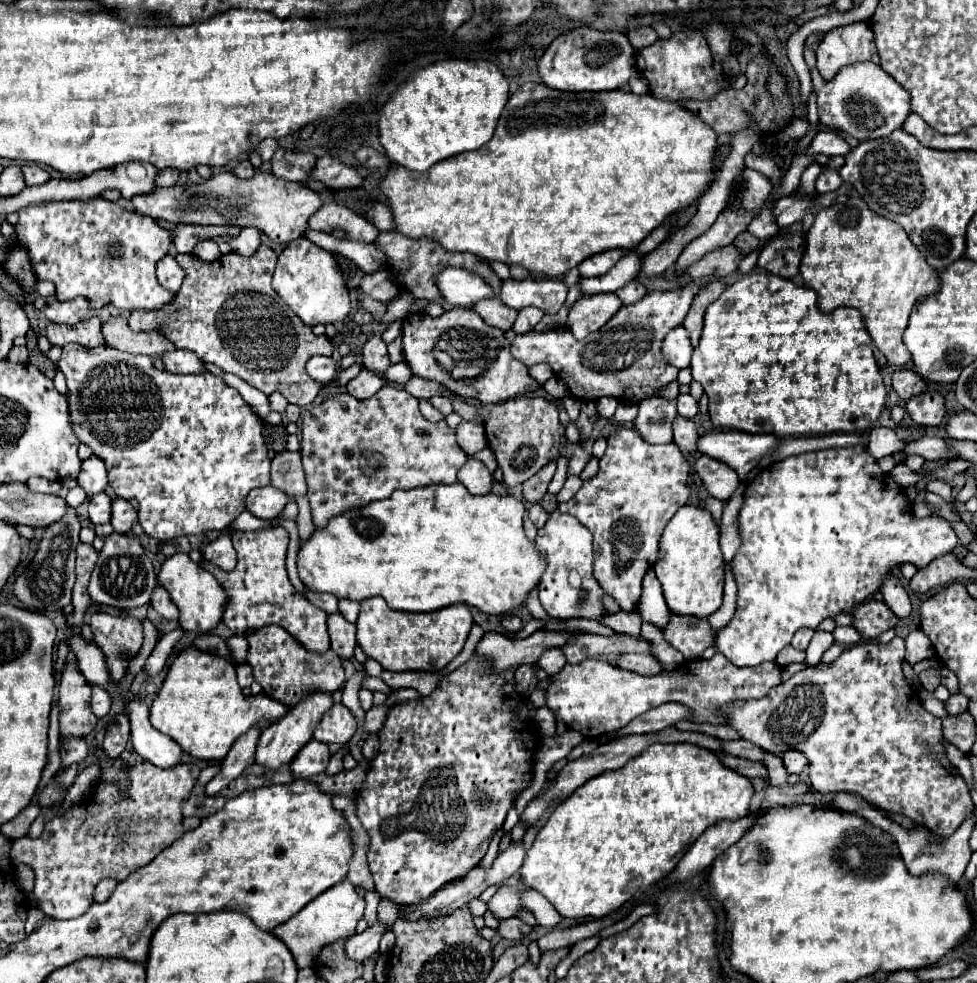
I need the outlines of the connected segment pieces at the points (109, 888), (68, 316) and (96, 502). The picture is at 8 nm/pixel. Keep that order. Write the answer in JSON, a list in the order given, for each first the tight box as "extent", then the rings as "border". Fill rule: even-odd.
[{"extent":[95,879,117,903],"border":[[[103,879],[97,885],[97,889],[95,889],[95,901],[99,901],[99,903],[107,901],[111,897],[111,893],[115,891],[115,887],[117,887],[117,881],[115,879]]]},{"extent":[35,297,91,325],"border":[[[37,297],[35,309],[41,311],[49,321],[63,325],[77,325],[87,315],[91,315],[91,301],[83,297],[75,297],[67,303],[59,303],[55,297]]]},{"extent":[89,493,111,525],"border":[[[99,493],[89,499],[89,519],[93,525],[111,523],[111,499],[107,493]]]}]

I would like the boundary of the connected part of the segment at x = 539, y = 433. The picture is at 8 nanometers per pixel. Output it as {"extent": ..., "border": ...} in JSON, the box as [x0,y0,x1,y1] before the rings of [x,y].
{"extent":[485,399,591,487],"border":[[[511,399],[493,407],[489,419],[485,419],[485,433],[489,447],[493,449],[499,469],[503,471],[509,487],[523,485],[543,465],[555,461],[559,455],[569,457],[569,475],[580,475],[591,459],[579,445],[565,445],[565,429],[559,423],[557,407],[547,399]]]}

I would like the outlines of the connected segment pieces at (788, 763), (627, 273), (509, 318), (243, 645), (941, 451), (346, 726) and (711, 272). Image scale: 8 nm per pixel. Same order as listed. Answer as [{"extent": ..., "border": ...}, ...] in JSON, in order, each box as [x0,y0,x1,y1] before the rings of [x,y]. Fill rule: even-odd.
[{"extent":[781,751,807,773],"border":[[[785,751],[783,755],[781,755],[781,759],[783,759],[783,763],[785,763],[785,769],[787,769],[787,773],[801,773],[803,771],[803,767],[807,765],[807,757],[801,753],[801,751]]]},{"extent":[581,251,641,295],"border":[[[627,251],[623,259],[619,259],[619,263],[603,277],[599,279],[583,279],[581,277],[581,289],[585,295],[593,295],[593,293],[613,293],[617,289],[621,289],[625,283],[633,281],[637,277],[637,271],[641,267],[641,257],[635,255],[633,251]]]},{"extent":[473,299,517,331],"border":[[[481,299],[473,309],[485,319],[485,323],[503,331],[509,331],[517,319],[517,311],[505,307],[505,303],[501,303],[499,299]]]},{"extent":[227,635,247,663],"border":[[[233,635],[227,639],[227,647],[231,651],[231,661],[233,663],[243,663],[247,657],[247,639],[241,635]]]},{"extent":[897,437,955,465],"border":[[[921,437],[917,441],[909,441],[905,443],[905,447],[901,449],[897,461],[903,465],[907,457],[911,455],[921,455],[928,460],[955,459],[955,453],[949,449],[949,440],[941,439],[941,437]]]},{"extent":[313,703,357,745],"border":[[[335,703],[325,717],[321,719],[321,723],[317,725],[313,737],[321,743],[337,743],[337,745],[345,745],[357,729],[357,721],[353,717],[353,713],[343,707],[341,703]]]},{"extent":[689,245,743,279],"border":[[[727,245],[713,253],[707,253],[697,265],[693,265],[689,269],[689,275],[693,279],[699,279],[699,277],[723,279],[723,277],[729,277],[731,273],[735,273],[741,261],[743,261],[741,251],[737,251],[735,245]]]}]

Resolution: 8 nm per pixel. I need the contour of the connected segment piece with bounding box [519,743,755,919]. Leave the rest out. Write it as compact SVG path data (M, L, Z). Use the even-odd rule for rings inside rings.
M691 743L649 747L645 755L631 759L621 769L593 777L559 803L539 829L519 875L523 883L547 897L559 915L567 919L603 917L667 877L683 857L683 851L687 851L703 831L721 821L745 817L753 793L751 779L729 771L709 749Z

